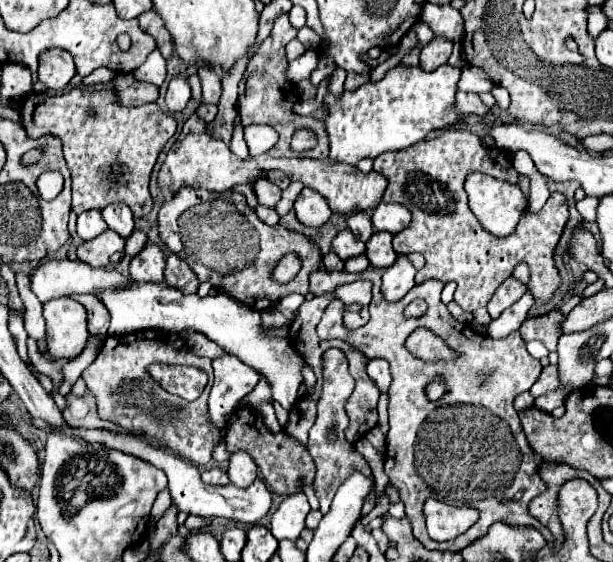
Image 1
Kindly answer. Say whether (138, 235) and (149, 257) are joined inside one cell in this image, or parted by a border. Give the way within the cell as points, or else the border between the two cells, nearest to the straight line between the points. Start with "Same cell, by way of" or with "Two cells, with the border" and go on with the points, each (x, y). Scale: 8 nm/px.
Two cells, with the border (132, 259), (137, 254), (140, 254), (141, 250), (145, 249), (145, 246), (148, 244), (148, 241)

